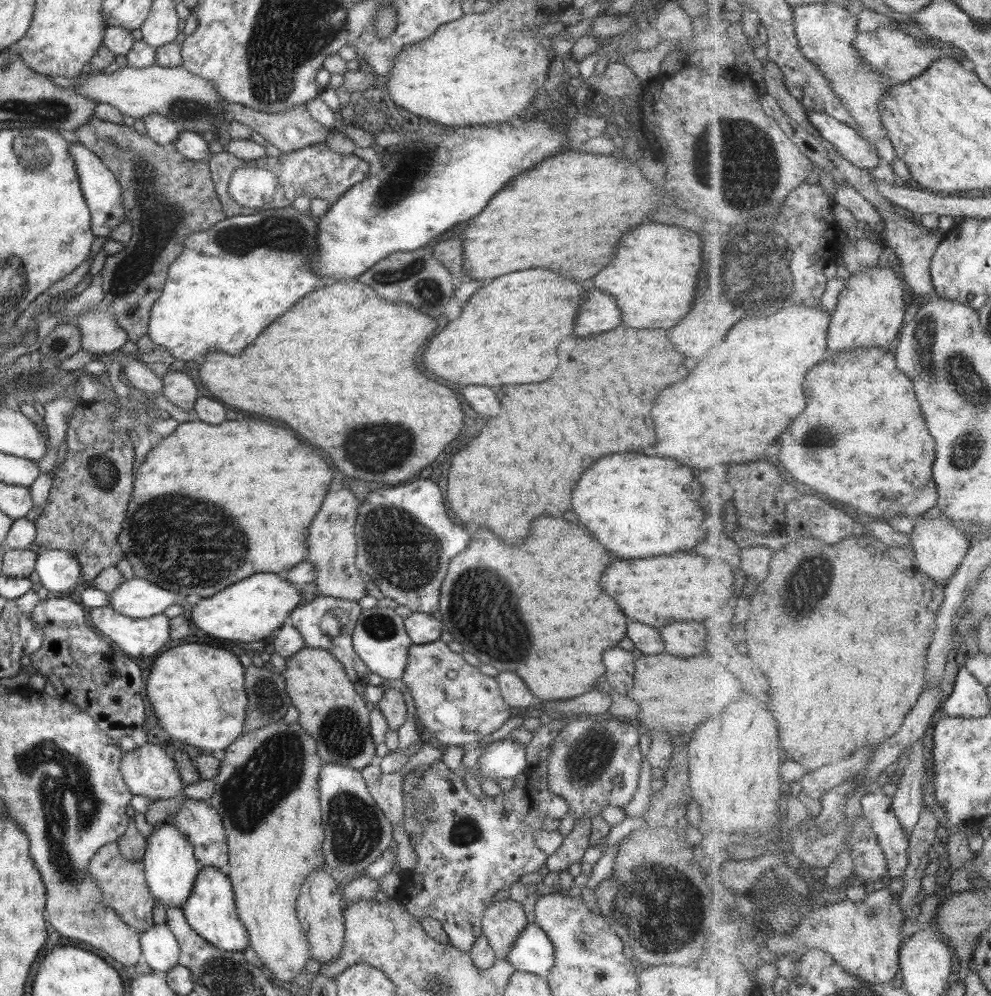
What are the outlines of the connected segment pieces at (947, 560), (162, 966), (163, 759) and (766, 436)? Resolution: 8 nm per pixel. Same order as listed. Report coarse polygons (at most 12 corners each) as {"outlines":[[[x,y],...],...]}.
{"outlines":[[[921,519],[909,537],[916,565],[951,582],[970,543],[959,523]],[[166,924],[138,934],[141,967],[164,975],[179,945]],[[151,742],[121,752],[132,796],[185,798],[172,758]],[[831,313],[745,318],[659,392],[655,454],[763,460],[807,408]]]}

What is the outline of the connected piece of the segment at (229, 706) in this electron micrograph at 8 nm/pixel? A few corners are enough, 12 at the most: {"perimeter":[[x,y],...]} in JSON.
{"perimeter":[[181,644],[145,696],[171,740],[225,751],[243,732],[243,666]]}

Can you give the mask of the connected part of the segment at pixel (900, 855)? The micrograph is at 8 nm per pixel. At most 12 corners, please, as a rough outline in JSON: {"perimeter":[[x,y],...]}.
{"perimeter":[[866,794],[862,815],[887,858],[887,874],[909,872],[906,832],[893,797]]}

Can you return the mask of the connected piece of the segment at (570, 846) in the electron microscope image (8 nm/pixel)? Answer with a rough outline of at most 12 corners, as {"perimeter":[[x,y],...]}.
{"perimeter":[[579,819],[563,837],[548,872],[579,862],[589,845],[589,819]]}

